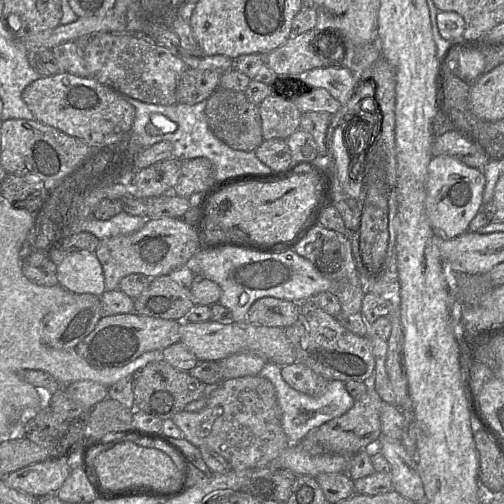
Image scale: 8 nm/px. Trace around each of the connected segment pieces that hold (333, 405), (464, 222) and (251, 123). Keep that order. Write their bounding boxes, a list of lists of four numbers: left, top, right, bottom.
[[257,362,355,444],[425,155,485,239],[205,87,264,151]]

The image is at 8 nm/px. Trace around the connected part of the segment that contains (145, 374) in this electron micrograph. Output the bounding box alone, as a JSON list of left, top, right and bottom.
[133,360,205,420]

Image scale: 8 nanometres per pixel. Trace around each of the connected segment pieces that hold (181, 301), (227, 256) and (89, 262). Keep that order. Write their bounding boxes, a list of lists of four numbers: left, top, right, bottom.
[[134,275,195,321],[185,246,333,322],[54,251,106,297]]

